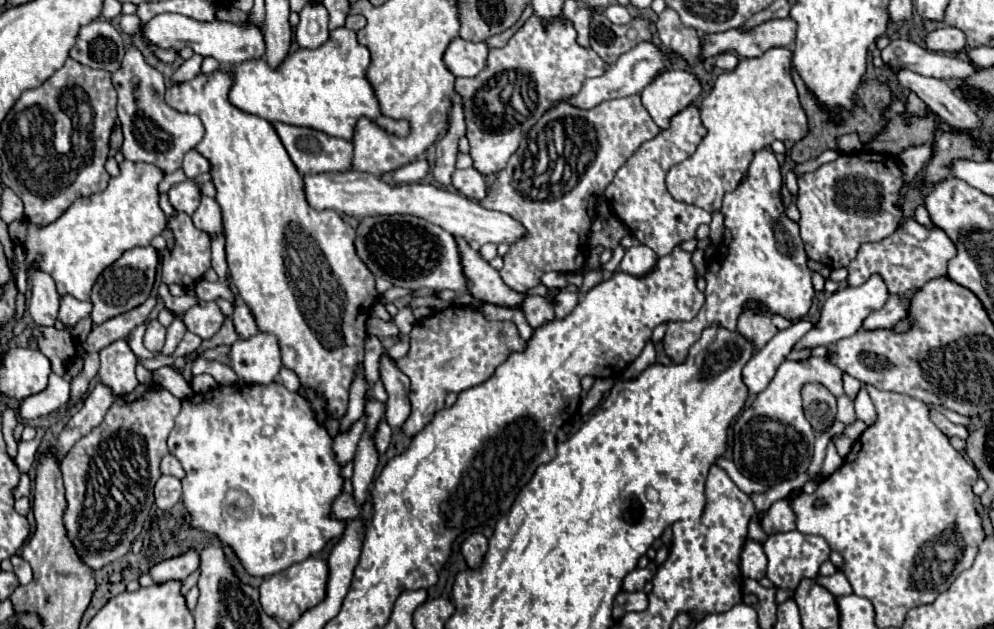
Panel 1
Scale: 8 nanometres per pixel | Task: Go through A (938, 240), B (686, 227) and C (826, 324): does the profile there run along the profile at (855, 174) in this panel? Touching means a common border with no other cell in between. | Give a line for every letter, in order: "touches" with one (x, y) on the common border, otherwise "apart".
A: touches (871, 242)
B: apart
C: apart

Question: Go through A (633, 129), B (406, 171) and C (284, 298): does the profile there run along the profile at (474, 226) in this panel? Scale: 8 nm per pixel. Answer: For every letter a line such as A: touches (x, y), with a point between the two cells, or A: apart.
A: touches (507, 215)
B: touches (407, 183)
C: touches (311, 204)

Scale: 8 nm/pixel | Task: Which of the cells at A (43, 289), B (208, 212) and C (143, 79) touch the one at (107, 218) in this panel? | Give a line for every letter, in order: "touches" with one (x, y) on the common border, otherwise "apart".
A: touches (51, 277)
B: apart
C: touches (147, 162)

